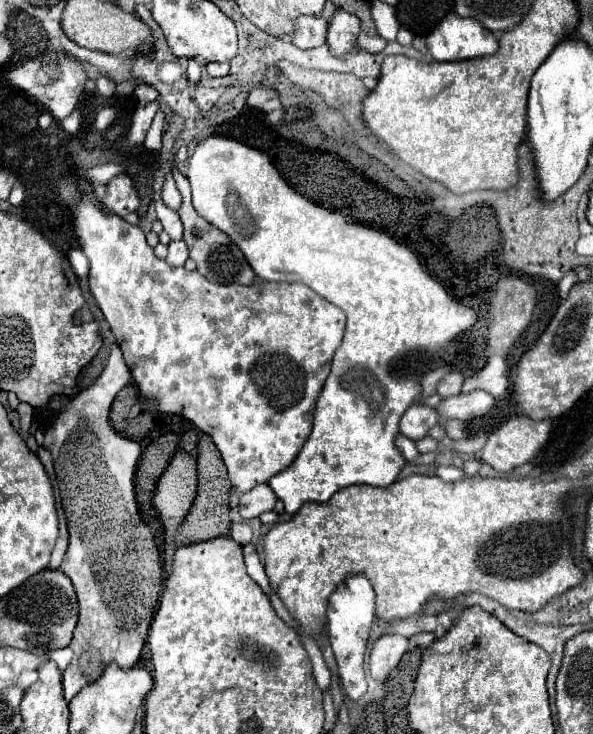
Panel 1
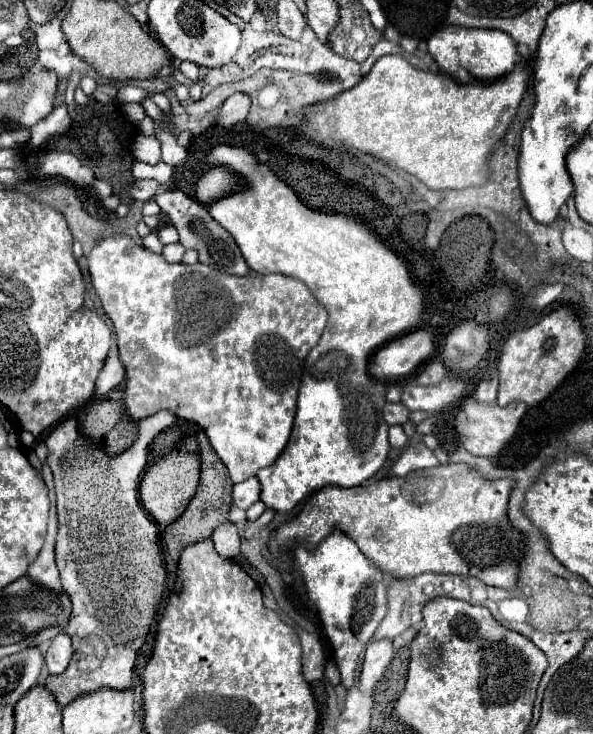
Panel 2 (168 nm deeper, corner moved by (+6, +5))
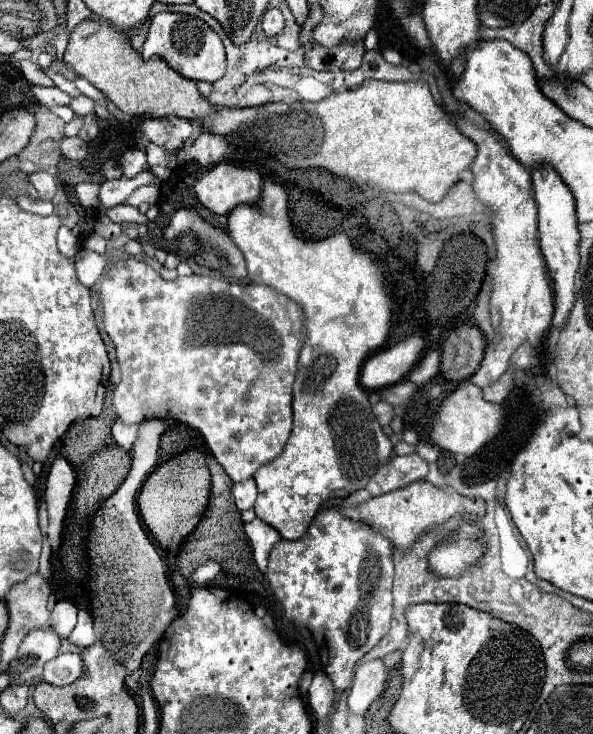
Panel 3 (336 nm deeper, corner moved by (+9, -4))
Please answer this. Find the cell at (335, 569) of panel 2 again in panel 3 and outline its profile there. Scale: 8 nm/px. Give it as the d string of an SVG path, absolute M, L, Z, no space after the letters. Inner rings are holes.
M405 454L405 456L393 456L387 464L379 468L379 472L369 480L369 484L363 490L357 490L349 498L345 498L341 504L331 506L321 510L313 524L309 526L307 534L299 540L279 540L271 554L269 554L269 566L267 566L267 580L271 584L271 590L275 598L283 604L287 618L301 628L307 628L315 642L321 648L321 662L325 674L331 678L335 690L347 690L353 680L353 670L357 662L373 648L377 642L389 632L391 626L391 612L393 612L393 596L391 596L391 586L393 586L393 546L391 542L375 532L371 524L363 520L351 520L343 516L343 510L347 506L359 506L367 502L369 498L387 494L395 488L405 488L417 480L423 480L427 476L427 462L419 454Z

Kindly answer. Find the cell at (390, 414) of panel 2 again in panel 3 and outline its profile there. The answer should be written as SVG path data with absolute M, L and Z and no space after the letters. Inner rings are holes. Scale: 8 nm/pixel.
M377 402L373 406L373 414L375 414L375 418L379 420L381 426L387 426L391 422L391 418L393 418L393 408L387 402Z

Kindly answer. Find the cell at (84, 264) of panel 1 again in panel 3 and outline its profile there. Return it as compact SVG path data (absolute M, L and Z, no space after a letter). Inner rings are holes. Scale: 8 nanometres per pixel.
M61 226L59 232L57 232L57 246L59 246L59 250L63 254L73 258L77 254L77 250L79 250L79 240L67 226Z

